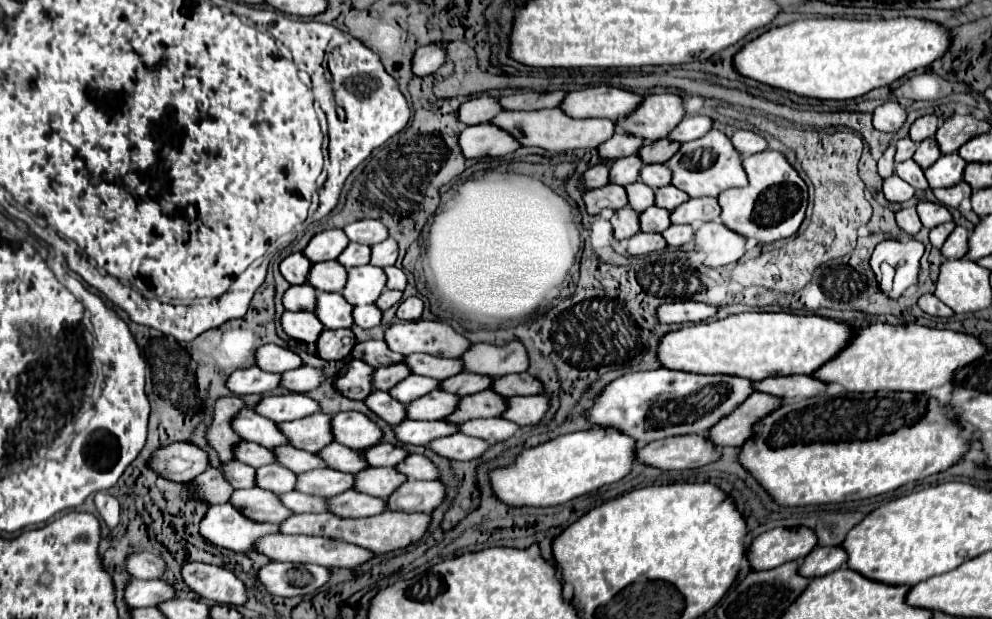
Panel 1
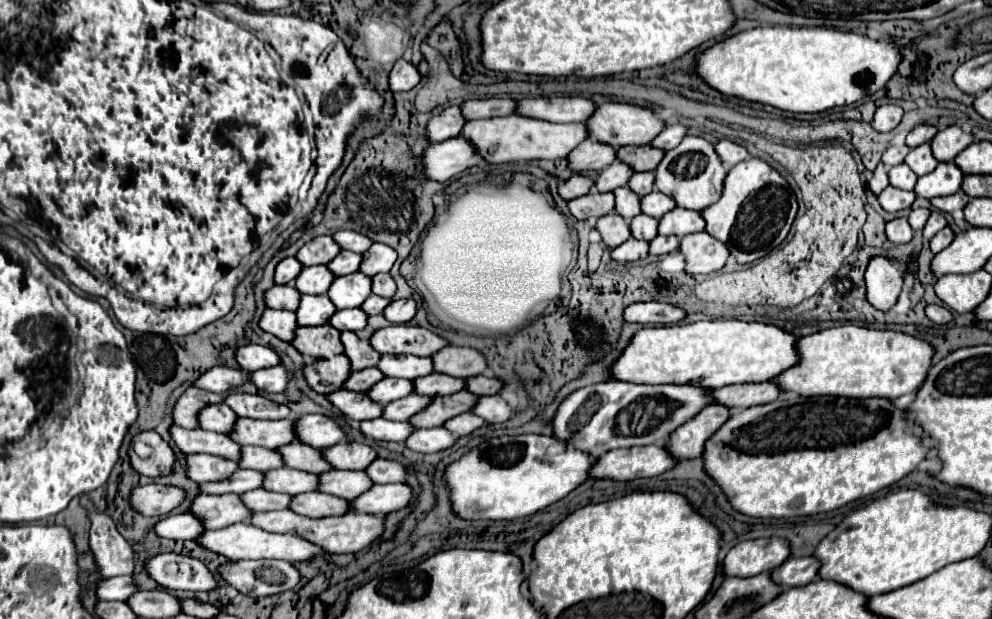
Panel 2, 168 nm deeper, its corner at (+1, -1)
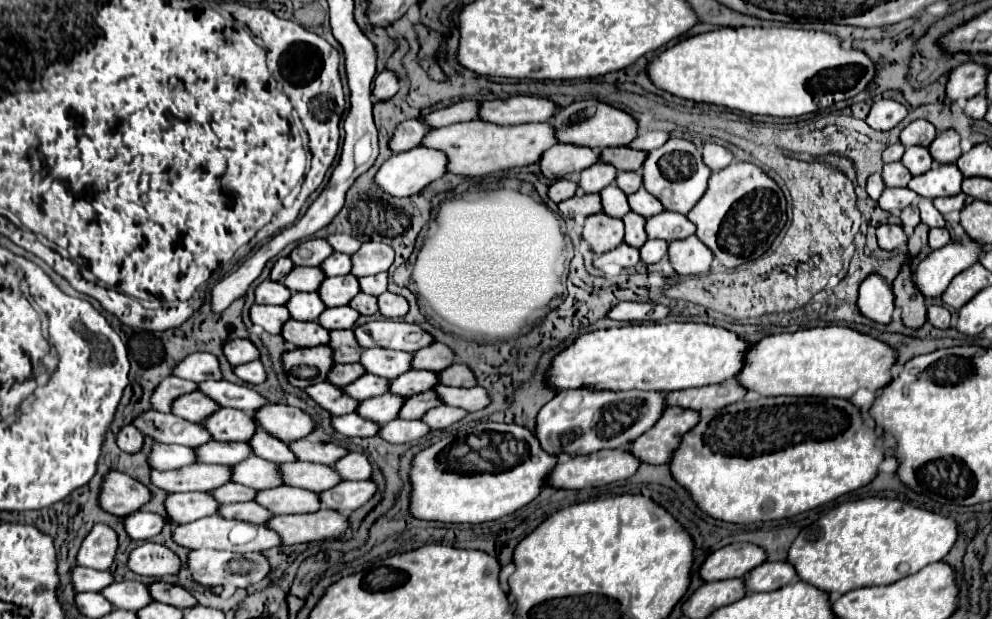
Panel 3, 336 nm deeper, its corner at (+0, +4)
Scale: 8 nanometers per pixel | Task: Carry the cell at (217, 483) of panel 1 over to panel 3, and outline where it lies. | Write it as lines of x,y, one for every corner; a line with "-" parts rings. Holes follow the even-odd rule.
109,472
99,496
101,508
115,516
127,516
131,512
137,512
147,502
151,502
151,498
153,494
145,484
123,472

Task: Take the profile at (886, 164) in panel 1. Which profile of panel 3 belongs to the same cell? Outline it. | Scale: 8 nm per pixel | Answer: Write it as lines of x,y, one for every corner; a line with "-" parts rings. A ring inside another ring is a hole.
871,174
869,180
867,180
867,194
869,194
873,200
877,200
877,198
881,196
883,188
885,188
885,184
883,184
881,174

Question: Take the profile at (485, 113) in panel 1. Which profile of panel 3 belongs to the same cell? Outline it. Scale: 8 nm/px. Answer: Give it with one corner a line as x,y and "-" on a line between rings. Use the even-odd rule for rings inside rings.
417,118
417,120
405,120
405,122
401,122
397,126
397,130
395,130
389,146
391,146
391,150
395,154
411,150
411,148
419,146
429,132
431,132
431,126
423,124
421,118

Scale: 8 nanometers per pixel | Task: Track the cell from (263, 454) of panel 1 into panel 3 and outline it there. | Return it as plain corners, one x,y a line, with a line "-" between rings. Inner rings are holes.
149,410
133,422
143,434
155,438
161,444
183,444
199,448
213,440
213,436
203,428
203,424
191,424
175,414
161,414

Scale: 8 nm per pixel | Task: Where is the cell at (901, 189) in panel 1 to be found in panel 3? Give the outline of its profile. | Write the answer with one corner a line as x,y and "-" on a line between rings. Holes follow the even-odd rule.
885,188
877,202
887,212
899,212
909,204
913,204
915,200
917,200
917,194
911,192
909,188

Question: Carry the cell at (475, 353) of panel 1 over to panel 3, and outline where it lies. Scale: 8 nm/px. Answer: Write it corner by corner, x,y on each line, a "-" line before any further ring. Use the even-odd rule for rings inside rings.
433,342
427,348
421,348
415,352
413,368
417,370
431,370
431,372
443,372
455,362
455,352
441,342

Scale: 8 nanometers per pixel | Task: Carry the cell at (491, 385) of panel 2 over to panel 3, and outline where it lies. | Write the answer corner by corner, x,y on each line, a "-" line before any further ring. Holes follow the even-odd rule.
453,364
451,368
439,372
439,380
445,386
461,386
461,388
477,386
475,374
465,364

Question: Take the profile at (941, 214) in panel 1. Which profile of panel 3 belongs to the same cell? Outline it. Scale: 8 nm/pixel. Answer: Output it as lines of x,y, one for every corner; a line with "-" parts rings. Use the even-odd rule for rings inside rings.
913,204
913,206
907,206
903,212
901,212
901,224
907,232
913,232
913,228
921,222
919,218
919,208

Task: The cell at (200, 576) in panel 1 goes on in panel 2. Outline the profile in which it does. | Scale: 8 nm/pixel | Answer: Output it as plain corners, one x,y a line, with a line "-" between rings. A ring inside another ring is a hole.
158,553
144,563
146,573
164,589
210,591
216,587
214,573
210,573
198,559
178,553

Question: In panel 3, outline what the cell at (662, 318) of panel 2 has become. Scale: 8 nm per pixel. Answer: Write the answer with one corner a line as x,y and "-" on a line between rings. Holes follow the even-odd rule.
619,302
611,308
609,318
621,322
657,322
667,318
669,308
663,304
649,304
649,302

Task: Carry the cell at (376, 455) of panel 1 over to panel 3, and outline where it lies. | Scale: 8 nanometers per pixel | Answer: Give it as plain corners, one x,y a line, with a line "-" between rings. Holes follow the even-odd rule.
307,438
291,442
291,448
295,448
295,456
299,456
299,460
307,460
307,462
317,462
317,464
335,464
337,460
341,460
343,456
349,454
347,448
339,446
339,444
329,444
329,442
311,442

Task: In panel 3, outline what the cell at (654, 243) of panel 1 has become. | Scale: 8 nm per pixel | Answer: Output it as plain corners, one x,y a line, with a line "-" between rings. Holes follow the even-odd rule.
619,244
615,250
611,250
611,252
605,252
603,256
601,256
599,260
597,260
597,266
601,268
601,262
603,264
607,264
607,262
615,262
615,264
619,264
619,266
623,266
623,268
631,268
631,266
635,266
637,262
639,262
639,248
633,248
633,246
629,246
629,244

